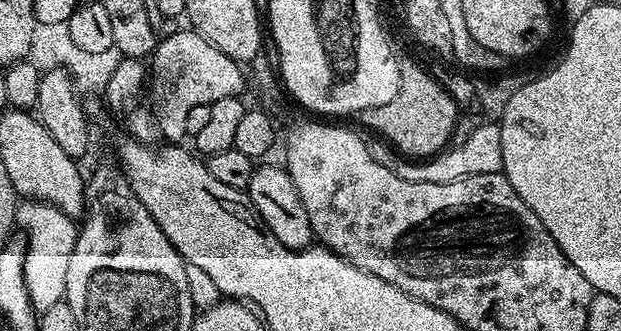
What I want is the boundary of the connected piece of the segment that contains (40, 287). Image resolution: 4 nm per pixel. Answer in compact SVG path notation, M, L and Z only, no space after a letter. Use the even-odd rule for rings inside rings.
M32 200L30 203L20 204L17 217L20 222L24 221L27 224L26 252L21 257L21 280L25 286L25 297L30 301L32 310L42 311L53 307L53 303L64 300L67 278L71 275L69 259L75 246L77 229L71 223L67 223L67 226L62 229L65 218L61 210L46 205L43 201ZM62 233L63 238L59 241Z

